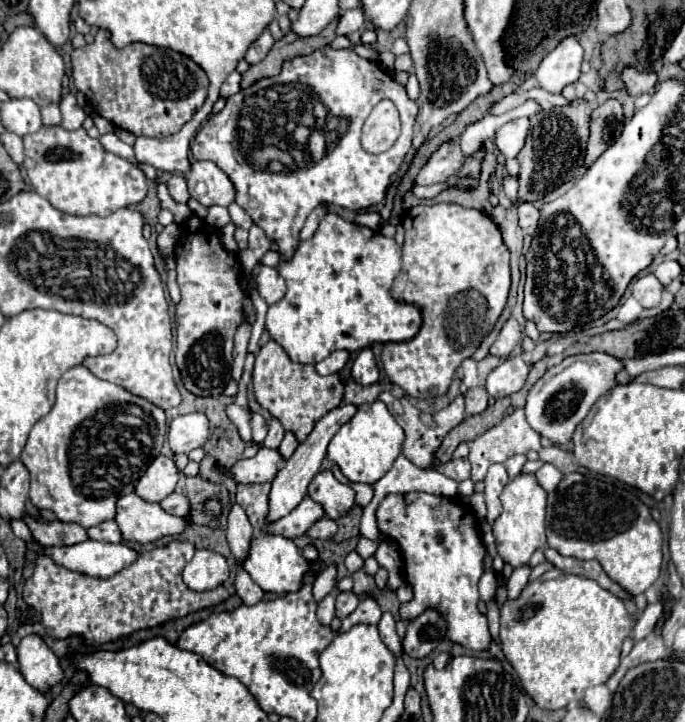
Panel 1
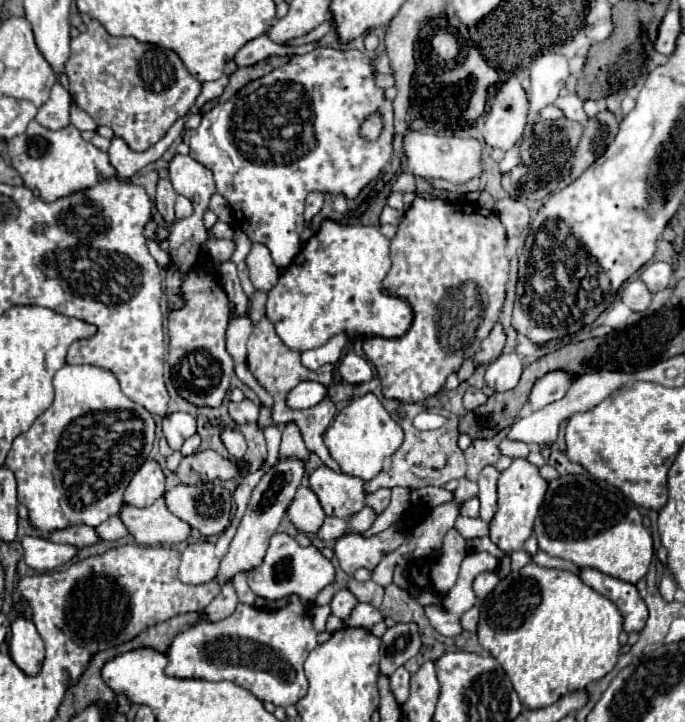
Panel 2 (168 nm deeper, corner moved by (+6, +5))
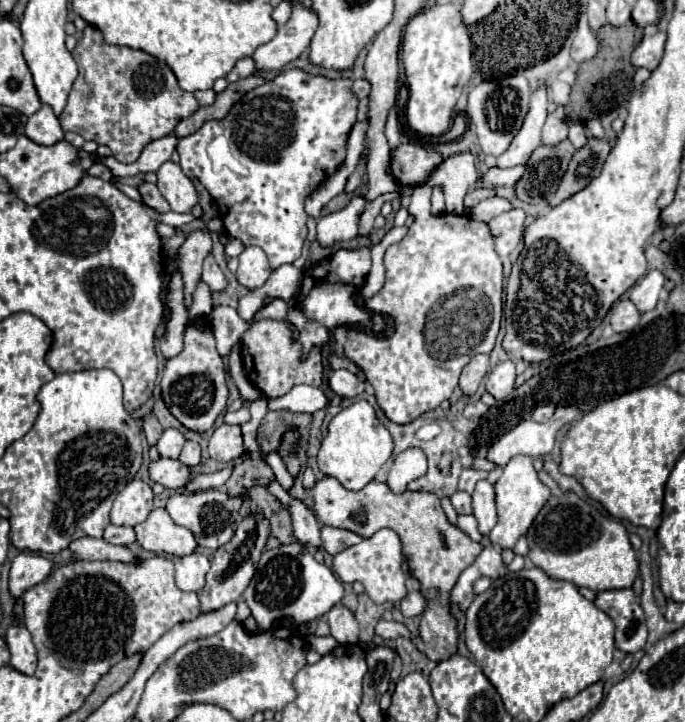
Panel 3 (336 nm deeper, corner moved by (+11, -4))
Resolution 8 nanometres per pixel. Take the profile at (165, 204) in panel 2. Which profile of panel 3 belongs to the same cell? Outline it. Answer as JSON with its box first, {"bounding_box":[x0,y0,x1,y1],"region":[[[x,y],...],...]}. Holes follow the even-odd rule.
{"bounding_box":[138,183,170,213],"region":[[[142,183],[142,185],[138,187],[138,191],[142,193],[142,199],[146,201],[146,205],[152,207],[154,211],[158,211],[158,213],[168,213],[168,211],[170,211],[168,201],[162,197],[162,193],[158,191],[156,185],[152,185],[152,183]]]}

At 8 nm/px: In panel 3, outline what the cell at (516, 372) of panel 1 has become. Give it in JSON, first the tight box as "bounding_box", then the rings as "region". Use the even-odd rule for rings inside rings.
{"bounding_box":[486,361,516,399],"region":[[[504,361],[500,365],[496,365],[488,377],[486,377],[486,391],[494,397],[494,399],[504,399],[508,393],[512,393],[514,389],[514,379],[516,379],[516,369],[512,361]]]}

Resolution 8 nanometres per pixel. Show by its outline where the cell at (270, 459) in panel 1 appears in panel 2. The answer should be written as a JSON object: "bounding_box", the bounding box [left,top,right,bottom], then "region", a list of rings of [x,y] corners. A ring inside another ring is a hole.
{"bounding_box":[175,450,239,484],"region":[[[205,450],[183,456],[175,474],[183,484],[199,484],[205,480],[229,480],[239,474],[239,464],[221,458],[213,450]]]}

